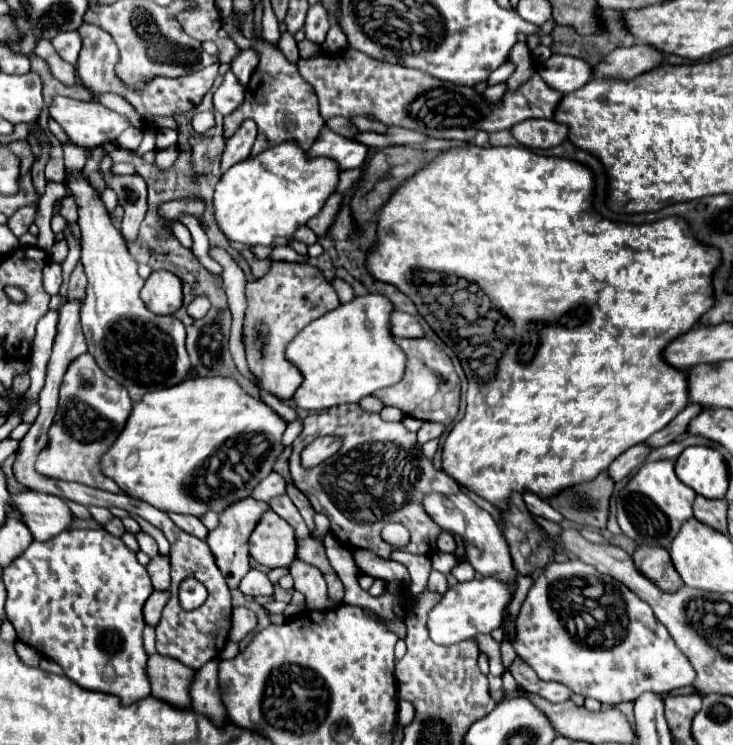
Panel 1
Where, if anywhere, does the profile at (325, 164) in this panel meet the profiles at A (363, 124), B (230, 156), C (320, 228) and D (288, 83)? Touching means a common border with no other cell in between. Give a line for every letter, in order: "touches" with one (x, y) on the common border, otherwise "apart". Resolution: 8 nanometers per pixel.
A: apart
B: touches (234, 165)
C: touches (321, 207)
D: touches (278, 144)

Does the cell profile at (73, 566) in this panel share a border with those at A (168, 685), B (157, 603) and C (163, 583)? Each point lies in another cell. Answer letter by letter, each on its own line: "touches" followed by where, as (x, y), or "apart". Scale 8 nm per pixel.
A: touches (148, 676)
B: touches (142, 608)
C: touches (150, 578)

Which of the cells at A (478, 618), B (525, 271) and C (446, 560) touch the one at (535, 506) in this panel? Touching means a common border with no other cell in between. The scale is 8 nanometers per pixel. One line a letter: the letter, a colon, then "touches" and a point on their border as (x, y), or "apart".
A: apart
B: touches (536, 495)
C: apart

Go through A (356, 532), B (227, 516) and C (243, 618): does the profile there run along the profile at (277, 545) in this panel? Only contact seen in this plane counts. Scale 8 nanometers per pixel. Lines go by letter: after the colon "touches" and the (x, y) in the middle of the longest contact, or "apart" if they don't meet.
A: apart
B: touches (252, 532)
C: apart

